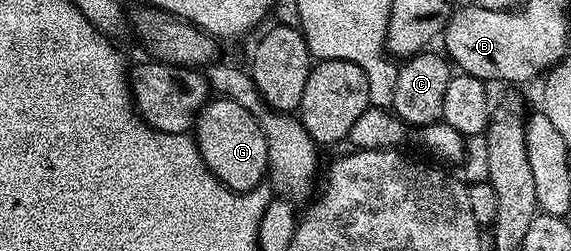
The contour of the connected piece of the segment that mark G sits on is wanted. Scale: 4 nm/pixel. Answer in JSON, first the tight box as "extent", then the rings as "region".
{"extent":[194,99,268,192],"region":[[[209,99],[196,118],[194,139],[209,170],[235,192],[249,192],[268,176],[268,147],[260,121],[238,102]]]}

